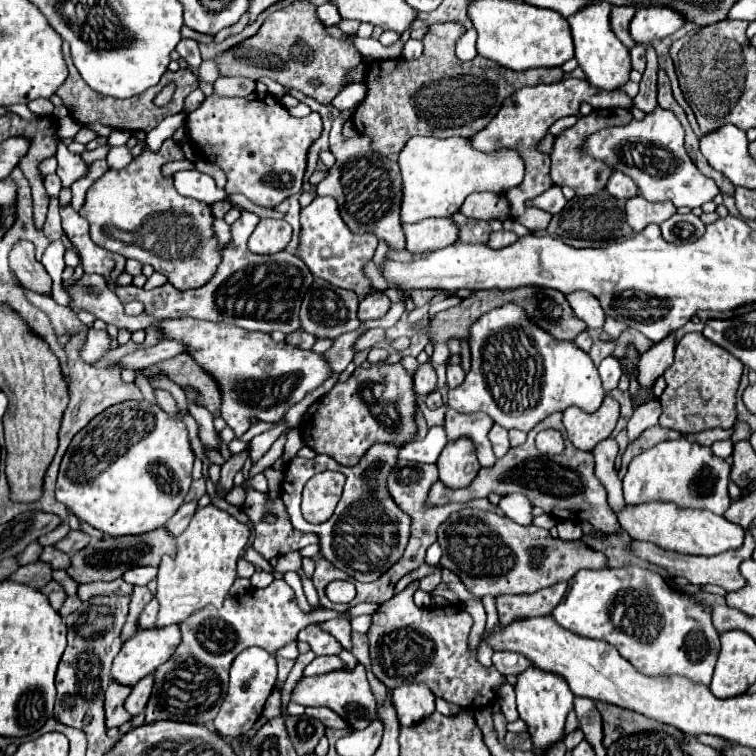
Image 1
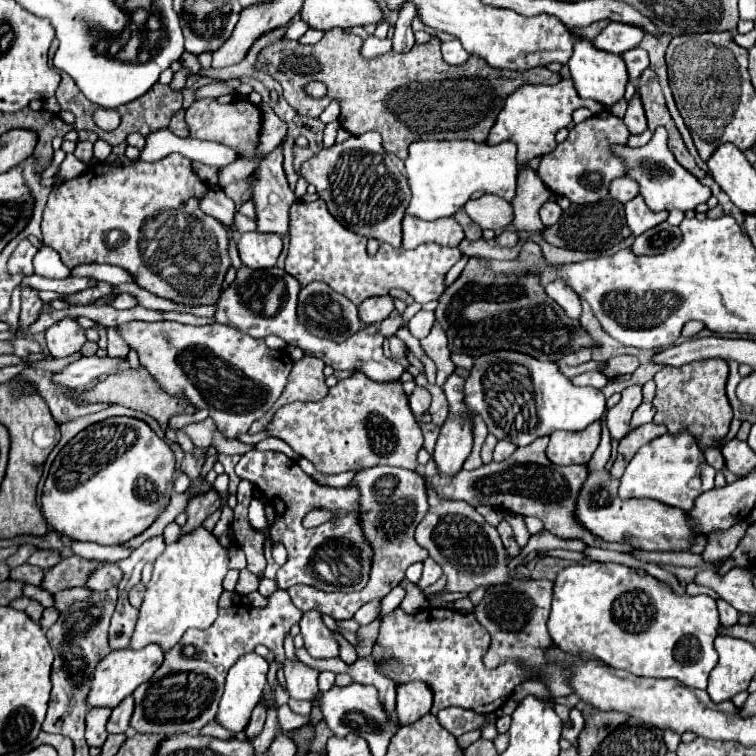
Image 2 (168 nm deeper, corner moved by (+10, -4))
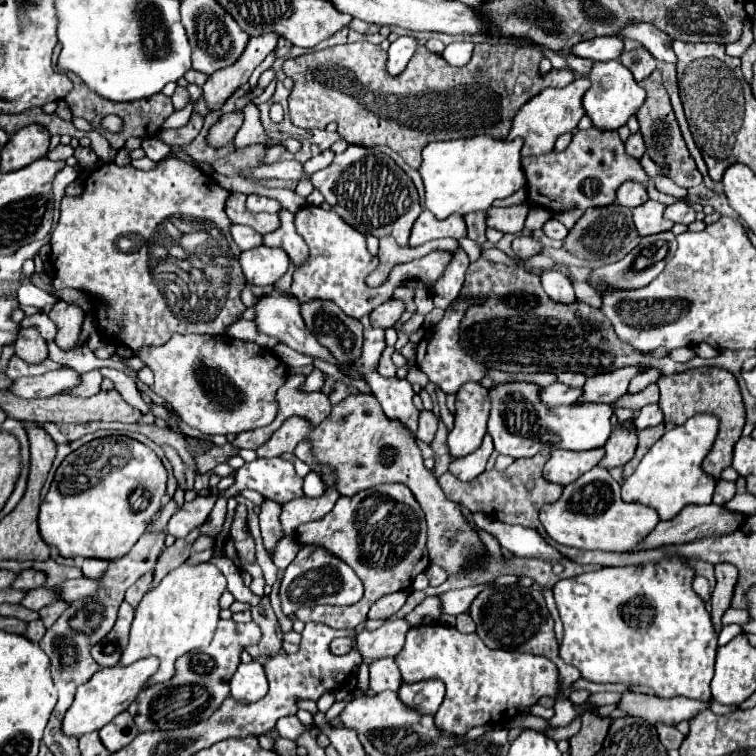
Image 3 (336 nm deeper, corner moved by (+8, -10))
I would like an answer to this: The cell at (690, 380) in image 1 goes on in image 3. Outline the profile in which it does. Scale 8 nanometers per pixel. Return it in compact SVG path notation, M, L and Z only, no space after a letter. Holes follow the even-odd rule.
M694 368L682 374L672 374L672 376L662 376L658 380L660 386L660 408L664 410L664 420L666 422L674 422L674 424L682 424L686 422L690 416L700 414L700 412L708 412L720 418L720 432L716 438L714 448L710 450L710 454L704 460L704 472L708 476L712 476L716 482L720 480L720 474L726 466L732 464L732 450L734 444L738 442L742 428L746 424L746 408L742 402L742 392L740 386L736 382L736 378L722 368Z

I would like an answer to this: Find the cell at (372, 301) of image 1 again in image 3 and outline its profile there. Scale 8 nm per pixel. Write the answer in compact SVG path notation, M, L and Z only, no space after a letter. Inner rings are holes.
M388 300L370 312L370 322L376 328L390 328L400 320L402 314L404 314L404 302Z

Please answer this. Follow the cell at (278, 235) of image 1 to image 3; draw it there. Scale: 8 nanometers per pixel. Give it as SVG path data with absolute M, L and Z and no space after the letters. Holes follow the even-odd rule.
M258 246L242 252L240 264L246 276L246 282L252 286L274 286L288 270L290 258L284 250Z

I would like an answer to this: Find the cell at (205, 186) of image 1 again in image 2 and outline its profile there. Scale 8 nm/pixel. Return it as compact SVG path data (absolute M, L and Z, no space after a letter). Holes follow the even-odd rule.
M218 186L206 188L206 194L200 198L200 210L232 228L232 218L236 214L234 202Z

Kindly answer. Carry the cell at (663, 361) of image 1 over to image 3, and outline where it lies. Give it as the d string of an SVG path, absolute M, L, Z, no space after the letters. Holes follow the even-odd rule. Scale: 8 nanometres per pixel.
M626 424L626 428L616 428L604 446L606 456L598 462L598 466L606 468L606 470L616 468L616 466L624 466L634 456L636 446L638 446L636 428L632 424Z

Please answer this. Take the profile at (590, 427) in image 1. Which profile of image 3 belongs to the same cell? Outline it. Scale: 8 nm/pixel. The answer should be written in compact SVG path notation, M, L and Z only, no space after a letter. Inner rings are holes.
M604 448L588 452L570 452L570 450L552 450L550 460L544 466L542 476L548 482L568 486L584 472L594 468L604 458Z

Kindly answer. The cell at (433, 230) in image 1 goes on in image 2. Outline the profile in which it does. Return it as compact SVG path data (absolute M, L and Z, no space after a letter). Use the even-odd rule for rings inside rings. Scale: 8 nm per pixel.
M404 216L402 220L402 246L406 250L416 248L420 244L444 244L444 246L458 246L464 238L460 224L454 218L440 218L440 220L420 220L412 216Z

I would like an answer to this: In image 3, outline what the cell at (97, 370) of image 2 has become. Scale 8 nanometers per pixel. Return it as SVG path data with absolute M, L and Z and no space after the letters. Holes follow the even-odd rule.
M60 368L42 376L18 378L12 382L12 386L8 386L8 390L20 398L48 398L78 384L78 380L78 372L74 372L72 368Z

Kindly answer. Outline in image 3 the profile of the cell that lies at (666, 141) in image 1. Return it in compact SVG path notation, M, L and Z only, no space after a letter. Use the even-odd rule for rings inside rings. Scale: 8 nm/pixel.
M682 200L680 202L676 202L676 204L672 204L672 206L668 206L666 208L666 212L664 212L664 218L668 218L668 220L672 220L672 222L680 222L680 224L692 224L694 220L696 220L696 212L688 206L688 204L684 204Z

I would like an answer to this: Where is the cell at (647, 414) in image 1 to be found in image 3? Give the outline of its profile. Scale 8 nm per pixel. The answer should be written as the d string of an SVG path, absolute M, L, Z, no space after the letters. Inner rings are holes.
M648 404L648 406L644 406L644 408L638 412L634 424L636 424L638 430L642 430L642 428L656 426L656 424L660 424L662 420L664 420L664 414L662 414L660 406L658 406L658 404Z

